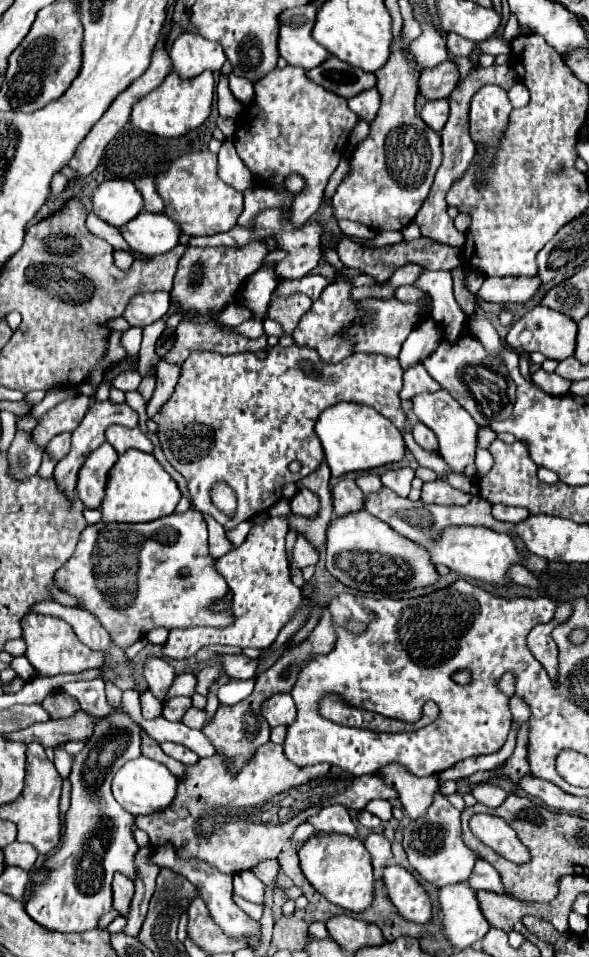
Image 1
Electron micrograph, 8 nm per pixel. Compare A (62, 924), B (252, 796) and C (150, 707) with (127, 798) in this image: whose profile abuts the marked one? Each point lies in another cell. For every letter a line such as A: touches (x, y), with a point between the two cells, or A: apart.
A: touches (112, 792)
B: touches (166, 806)
C: apart

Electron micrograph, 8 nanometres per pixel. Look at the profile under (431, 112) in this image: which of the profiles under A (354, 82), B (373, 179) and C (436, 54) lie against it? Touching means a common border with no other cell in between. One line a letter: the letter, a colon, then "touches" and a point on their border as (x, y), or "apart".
A: apart
B: touches (428, 126)
C: apart

